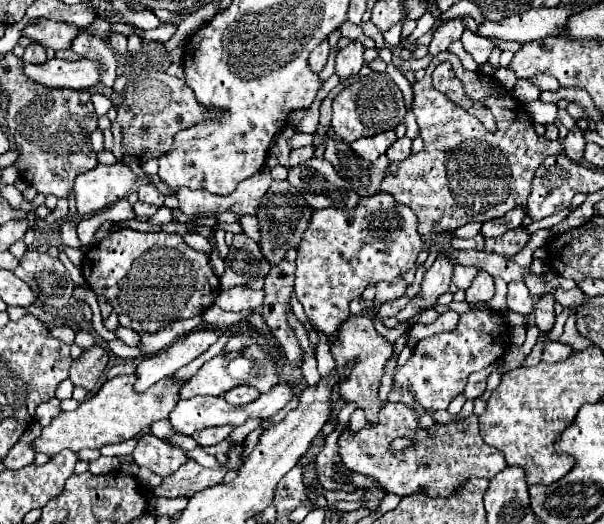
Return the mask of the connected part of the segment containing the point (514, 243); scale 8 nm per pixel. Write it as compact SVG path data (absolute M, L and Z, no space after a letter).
M523 227L511 229L501 237L493 237L485 241L485 251L487 253L499 253L499 255L513 255L517 253L525 243L529 241L529 235Z

